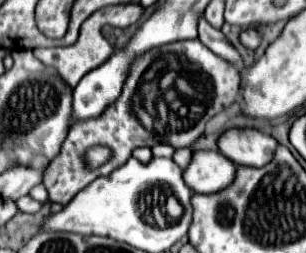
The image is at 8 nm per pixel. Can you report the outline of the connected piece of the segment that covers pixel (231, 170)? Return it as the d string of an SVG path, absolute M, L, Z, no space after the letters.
M193 151L193 157L183 171L183 181L195 193L215 193L231 185L235 171L235 163L219 151Z

